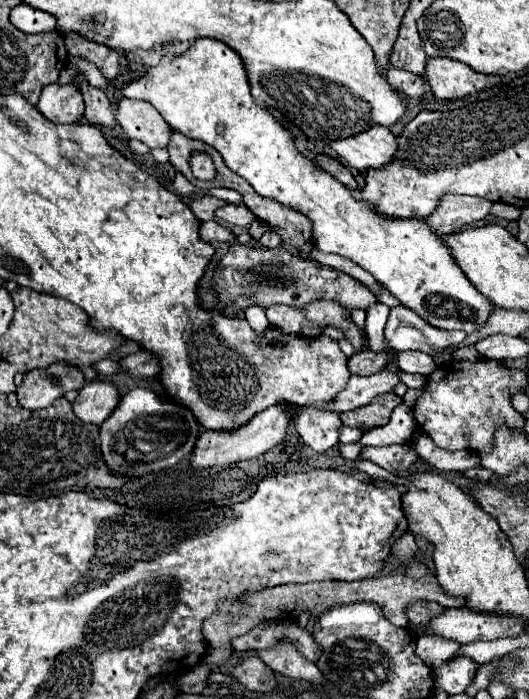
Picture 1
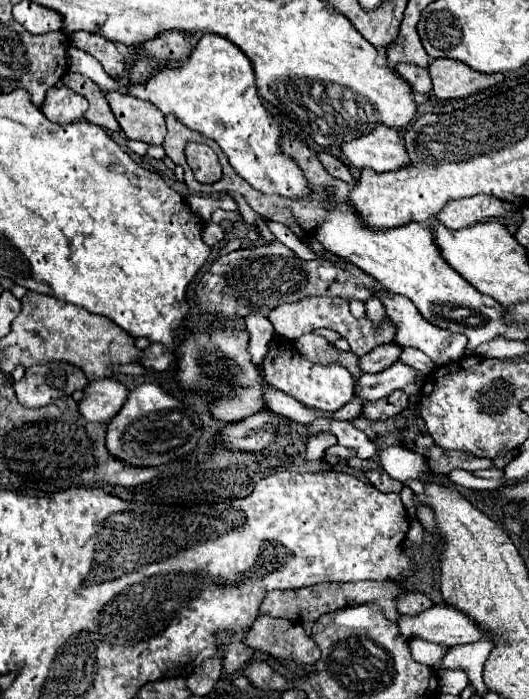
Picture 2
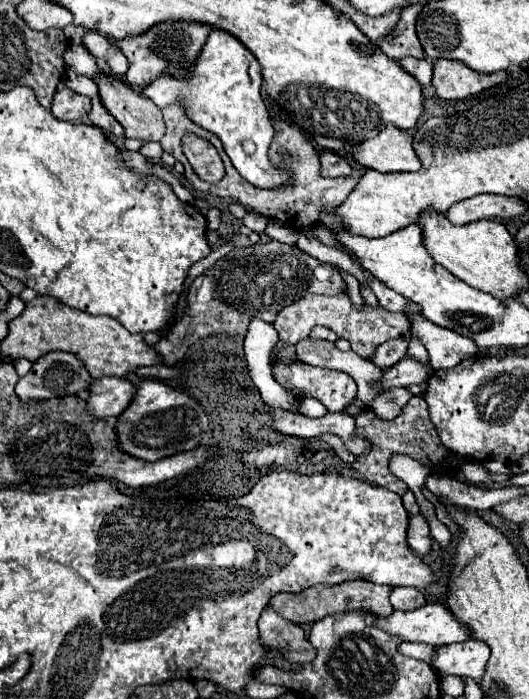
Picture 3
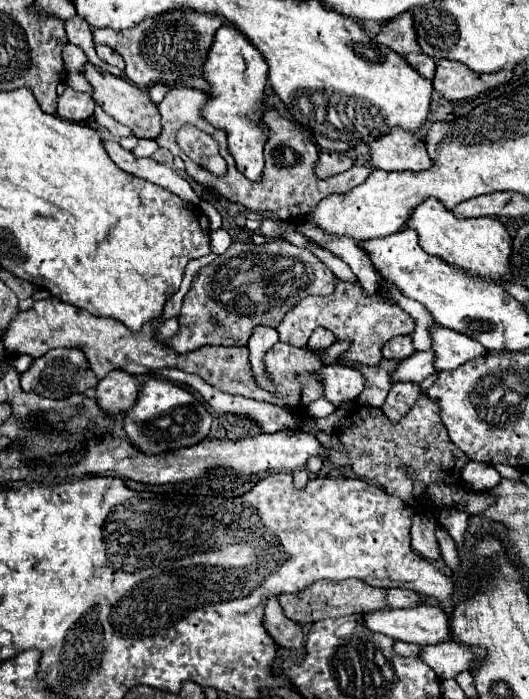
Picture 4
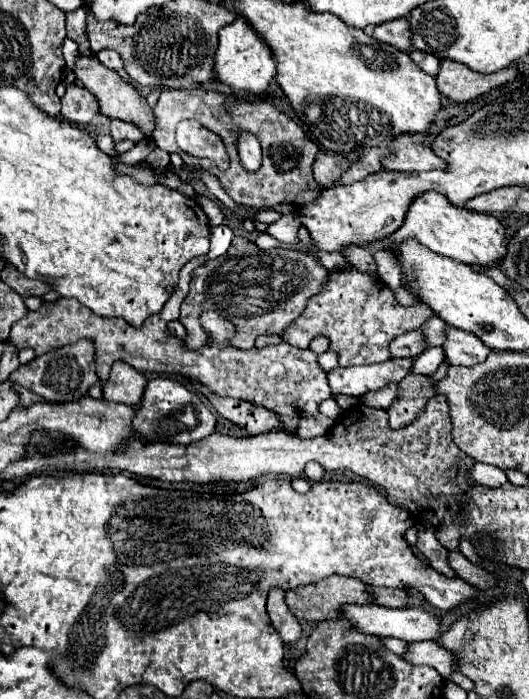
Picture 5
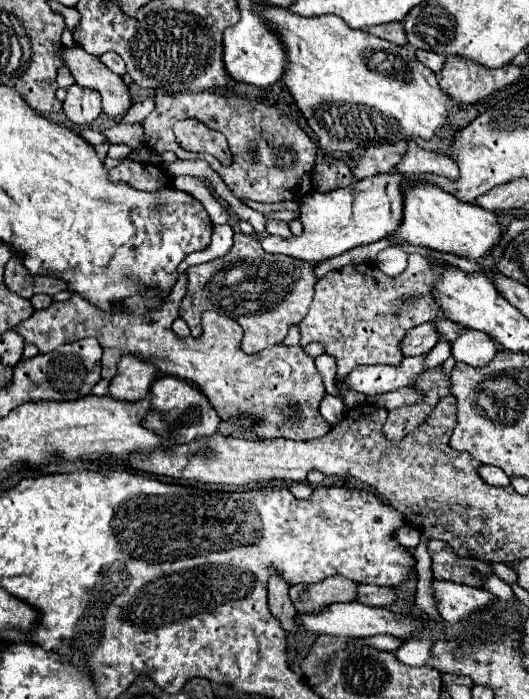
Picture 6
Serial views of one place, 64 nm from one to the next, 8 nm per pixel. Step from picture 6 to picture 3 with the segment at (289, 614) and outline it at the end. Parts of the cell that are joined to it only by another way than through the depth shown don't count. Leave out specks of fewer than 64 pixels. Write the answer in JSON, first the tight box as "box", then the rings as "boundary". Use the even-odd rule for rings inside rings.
{"box":[258,606,316,664],"boundary":[[[266,606],[266,610],[262,612],[258,628],[262,644],[280,650],[286,660],[300,664],[314,660],[316,654],[312,644],[306,640],[304,630],[298,624],[278,616],[278,612],[274,612],[270,606]]]}

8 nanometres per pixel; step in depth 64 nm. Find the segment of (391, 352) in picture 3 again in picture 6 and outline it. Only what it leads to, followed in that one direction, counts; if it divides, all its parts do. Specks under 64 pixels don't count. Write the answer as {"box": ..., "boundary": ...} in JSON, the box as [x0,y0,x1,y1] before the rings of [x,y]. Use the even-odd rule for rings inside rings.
{"box":[401,312,446,356],"boundary":[[[440,312],[440,316],[436,320],[412,328],[406,334],[406,338],[402,340],[401,348],[404,356],[422,356],[422,354],[428,354],[434,348],[434,344],[440,342],[440,332],[438,332],[436,324],[442,318],[446,318],[446,316],[442,316],[442,312]]]}

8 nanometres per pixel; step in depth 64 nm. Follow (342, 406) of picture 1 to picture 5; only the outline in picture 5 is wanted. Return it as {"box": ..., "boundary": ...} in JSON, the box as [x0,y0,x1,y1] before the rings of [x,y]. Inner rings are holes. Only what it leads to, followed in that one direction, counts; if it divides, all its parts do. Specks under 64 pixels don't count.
{"box":[412,346,442,374],"boundary":[[[434,346],[434,348],[426,348],[426,352],[422,352],[418,358],[414,358],[414,366],[412,372],[414,374],[434,374],[434,370],[442,364],[442,346]]]}

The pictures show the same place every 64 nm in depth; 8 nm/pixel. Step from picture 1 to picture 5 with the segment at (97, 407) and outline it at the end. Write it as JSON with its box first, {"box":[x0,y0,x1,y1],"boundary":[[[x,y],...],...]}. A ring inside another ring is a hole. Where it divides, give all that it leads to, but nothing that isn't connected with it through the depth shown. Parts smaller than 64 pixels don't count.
{"box":[104,364,146,404],"boundary":[[[114,364],[108,382],[104,384],[104,400],[110,402],[124,402],[124,404],[140,404],[146,388],[146,374],[134,372],[134,368],[128,368],[128,364]]]}

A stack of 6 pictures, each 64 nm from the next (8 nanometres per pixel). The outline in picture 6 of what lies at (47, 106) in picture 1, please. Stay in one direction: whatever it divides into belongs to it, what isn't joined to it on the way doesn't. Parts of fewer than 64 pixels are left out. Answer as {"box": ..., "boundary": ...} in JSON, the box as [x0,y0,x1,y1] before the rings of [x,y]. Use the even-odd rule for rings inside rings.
{"box":[62,84,102,124],"boundary":[[[72,84],[66,90],[66,100],[62,104],[64,114],[74,124],[90,124],[94,122],[102,112],[102,98],[98,92],[90,88],[82,88],[78,84]]]}

